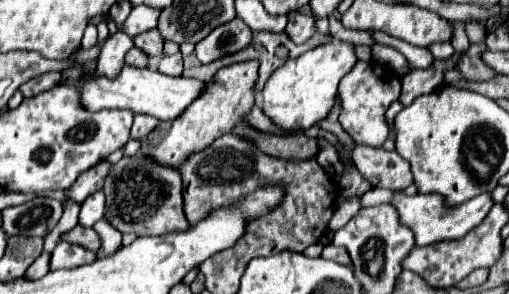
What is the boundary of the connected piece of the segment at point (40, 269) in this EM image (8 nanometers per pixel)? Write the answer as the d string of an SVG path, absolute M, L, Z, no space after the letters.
M42 252L26 270L26 278L42 278L44 274L50 272L50 252Z

